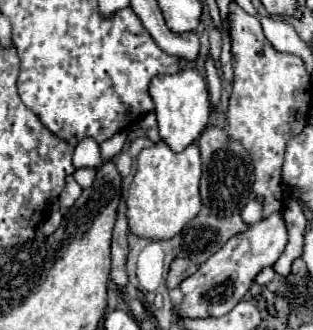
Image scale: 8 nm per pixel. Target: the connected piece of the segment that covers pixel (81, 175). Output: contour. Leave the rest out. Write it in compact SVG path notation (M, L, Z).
M82 168L82 170L74 172L74 178L76 178L76 182L82 186L82 190L86 190L86 188L92 186L94 176L96 176L96 170L86 170L86 168Z

